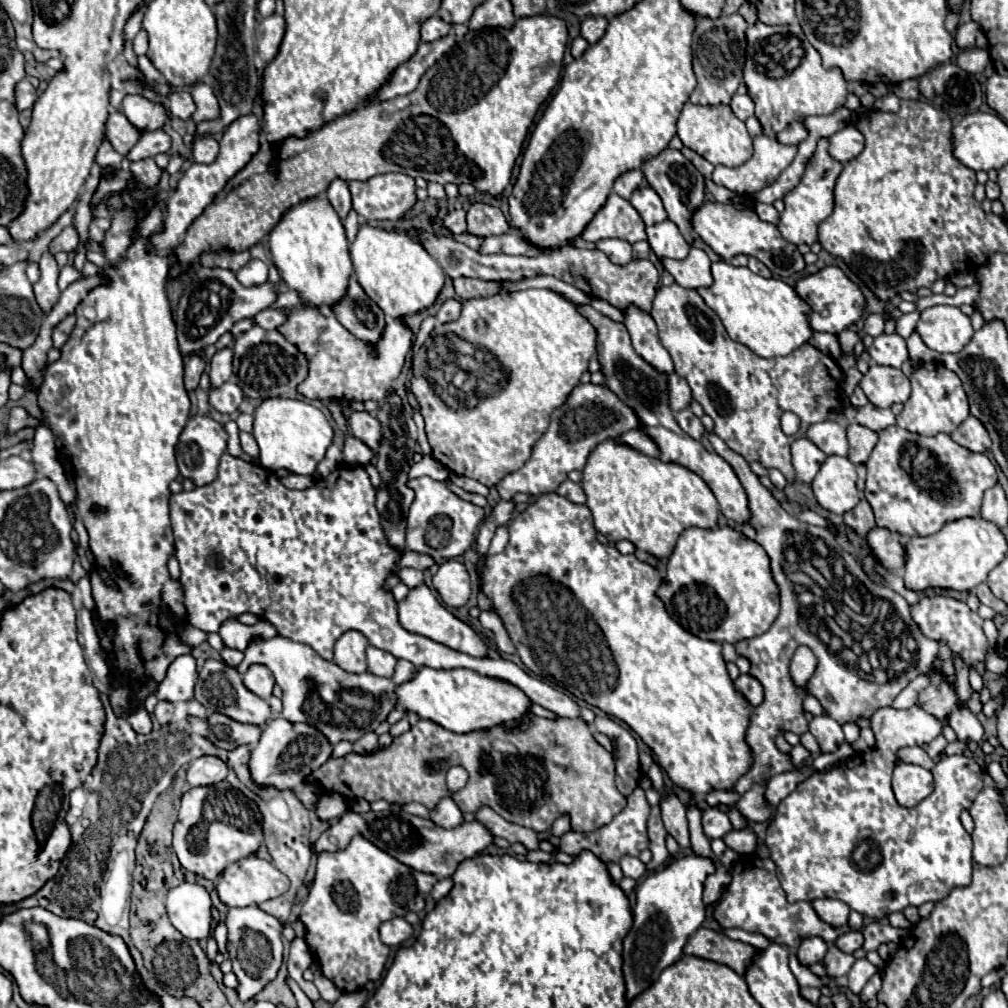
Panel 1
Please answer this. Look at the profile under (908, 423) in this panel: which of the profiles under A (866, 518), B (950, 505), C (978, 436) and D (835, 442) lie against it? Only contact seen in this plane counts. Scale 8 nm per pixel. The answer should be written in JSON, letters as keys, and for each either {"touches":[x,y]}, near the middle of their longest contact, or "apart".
{"A":"apart","B":{"touches":[921,434]},"C":{"touches":[960,424]},"D":"apart"}

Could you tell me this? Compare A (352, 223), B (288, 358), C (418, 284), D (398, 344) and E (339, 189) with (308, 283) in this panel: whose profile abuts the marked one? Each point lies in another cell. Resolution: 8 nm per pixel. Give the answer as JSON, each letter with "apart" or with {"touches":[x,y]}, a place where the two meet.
{"A":{"touches":[345,232]},"B":"apart","C":{"touches":[350,259]},"D":{"touches":[314,306]},"E":{"touches":[333,207]}}

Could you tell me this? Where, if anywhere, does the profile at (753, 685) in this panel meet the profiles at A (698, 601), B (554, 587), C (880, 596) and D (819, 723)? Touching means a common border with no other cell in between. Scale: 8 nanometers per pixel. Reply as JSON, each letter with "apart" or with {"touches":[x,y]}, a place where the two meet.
{"A":"apart","B":{"touches":[742,694]},"C":{"touches":[762,688]},"D":"apart"}

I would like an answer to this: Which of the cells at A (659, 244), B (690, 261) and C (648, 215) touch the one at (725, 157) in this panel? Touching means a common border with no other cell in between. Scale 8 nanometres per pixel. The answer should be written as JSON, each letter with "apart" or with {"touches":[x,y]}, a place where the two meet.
{"A":"apart","B":"apart","C":"apart"}

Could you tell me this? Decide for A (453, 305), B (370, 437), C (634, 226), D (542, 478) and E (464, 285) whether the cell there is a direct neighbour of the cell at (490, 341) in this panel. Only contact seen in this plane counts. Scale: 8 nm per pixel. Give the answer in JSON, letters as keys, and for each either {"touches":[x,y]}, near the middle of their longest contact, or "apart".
{"A":{"touches":[455,318]},"B":"apart","C":"apart","D":{"touches":[539,438]},"E":{"touches":[482,297]}}

